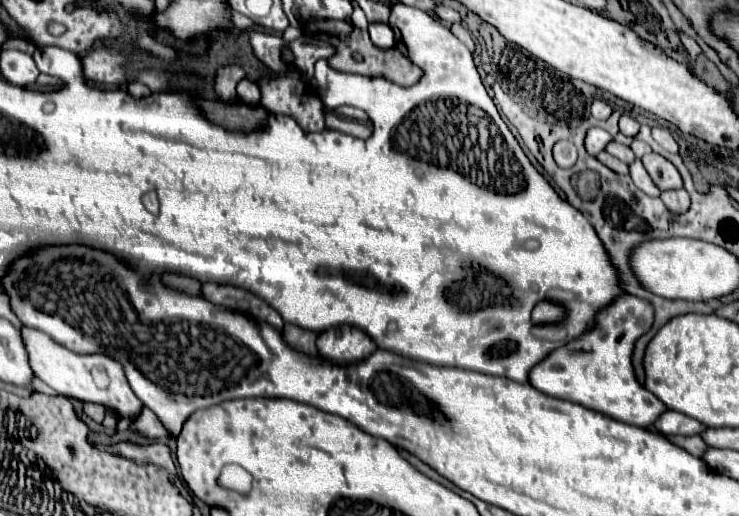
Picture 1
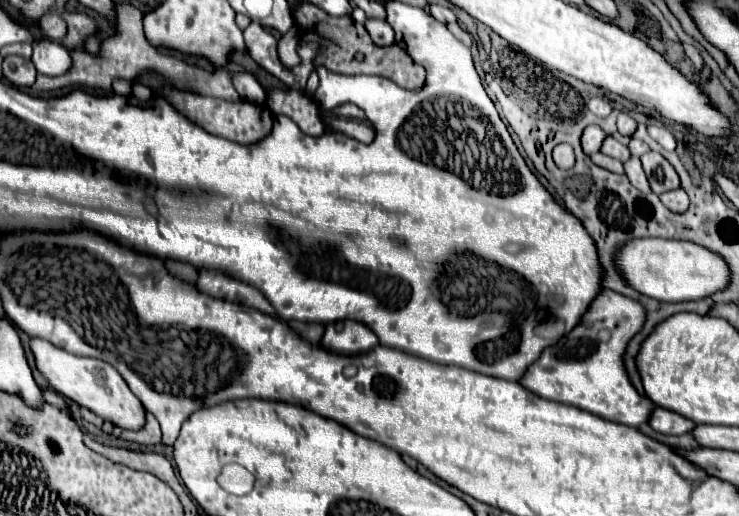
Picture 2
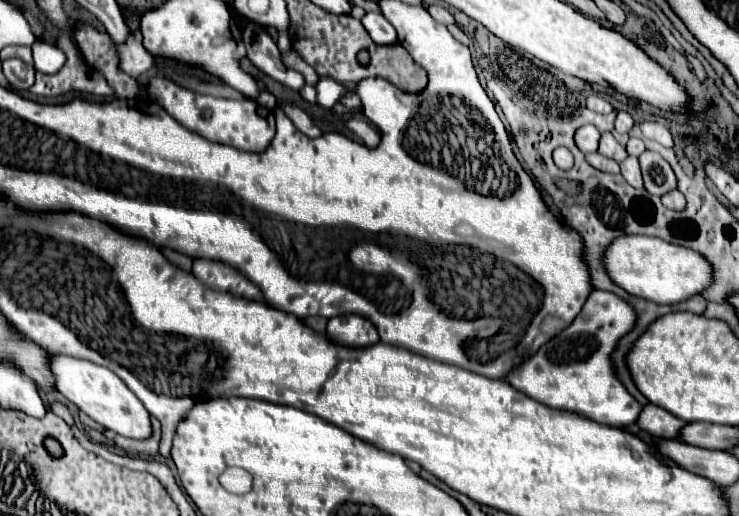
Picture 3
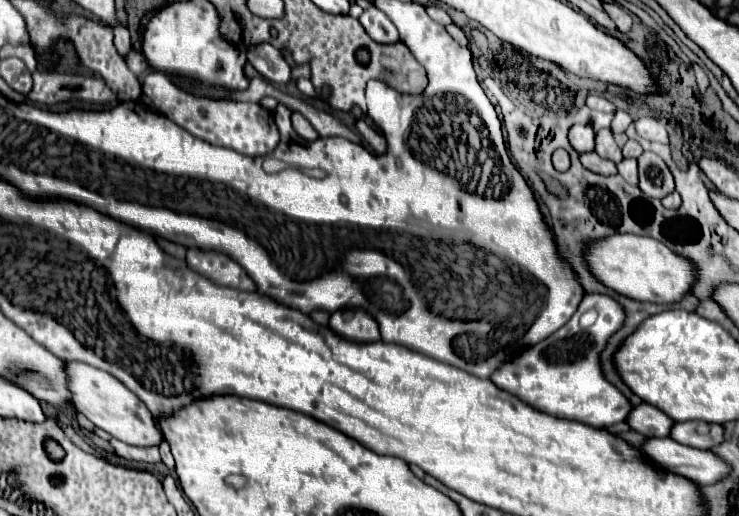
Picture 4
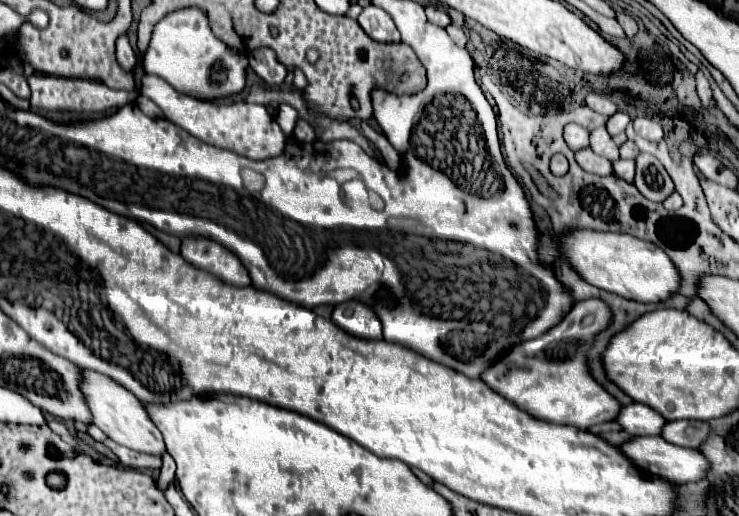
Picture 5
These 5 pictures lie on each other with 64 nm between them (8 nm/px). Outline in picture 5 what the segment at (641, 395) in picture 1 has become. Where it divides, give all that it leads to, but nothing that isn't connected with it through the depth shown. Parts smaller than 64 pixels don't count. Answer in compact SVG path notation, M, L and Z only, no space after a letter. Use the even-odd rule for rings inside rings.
M582 300L580 304L574 304L570 314L550 332L536 340L518 344L506 358L488 368L482 374L482 380L492 384L496 392L504 394L504 398L512 400L516 406L520 404L522 410L532 412L534 418L546 422L570 424L582 430L602 422L612 422L620 414L622 404L594 380L588 368L588 348L610 322L612 312L608 312L604 300ZM588 314L594 316L594 322L584 326L582 318Z

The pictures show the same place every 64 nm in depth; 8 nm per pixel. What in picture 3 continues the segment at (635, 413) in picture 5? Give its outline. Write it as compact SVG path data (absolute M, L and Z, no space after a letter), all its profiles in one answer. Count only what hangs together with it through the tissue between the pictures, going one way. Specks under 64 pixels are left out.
M646 404L644 412L638 418L638 426L654 436L662 436L662 438L678 438L680 430L686 426L688 422L672 416L670 412L666 412L664 408L658 408L654 404Z

